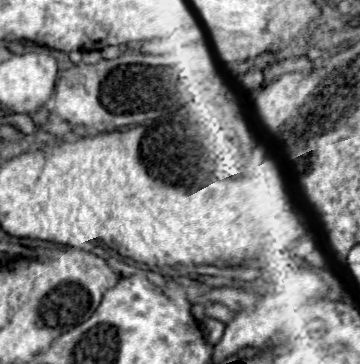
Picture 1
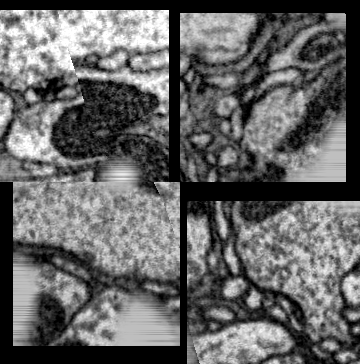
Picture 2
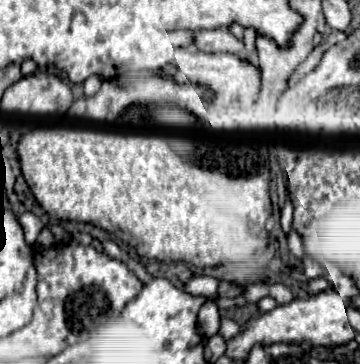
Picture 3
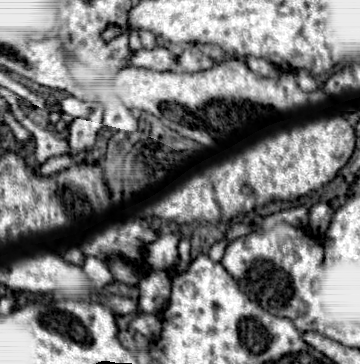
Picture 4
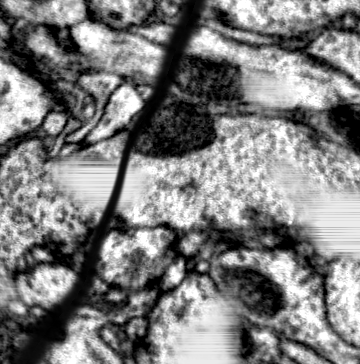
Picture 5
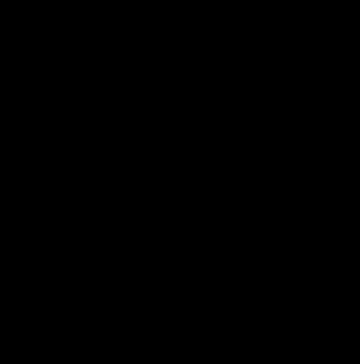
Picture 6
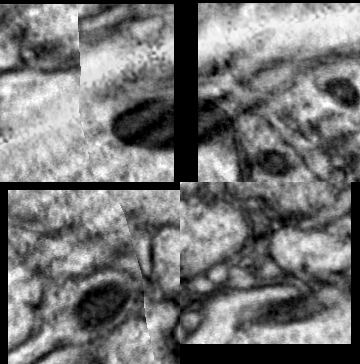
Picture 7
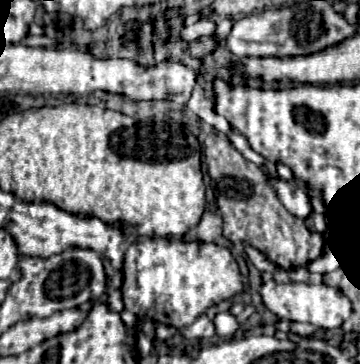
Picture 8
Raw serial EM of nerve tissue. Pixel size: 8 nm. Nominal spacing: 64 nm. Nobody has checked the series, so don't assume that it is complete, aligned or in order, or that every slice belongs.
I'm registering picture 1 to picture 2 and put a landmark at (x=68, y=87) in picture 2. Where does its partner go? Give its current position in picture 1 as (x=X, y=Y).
(x=112, y=47)

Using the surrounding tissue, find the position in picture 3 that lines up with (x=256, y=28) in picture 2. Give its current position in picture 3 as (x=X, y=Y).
(x=312, y=28)

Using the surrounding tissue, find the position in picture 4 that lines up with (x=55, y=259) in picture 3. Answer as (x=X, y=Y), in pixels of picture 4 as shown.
(x=309, y=240)

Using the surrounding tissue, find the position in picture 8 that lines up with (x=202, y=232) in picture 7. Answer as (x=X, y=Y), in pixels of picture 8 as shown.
(x=190, y=278)

